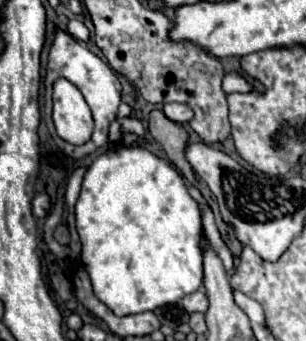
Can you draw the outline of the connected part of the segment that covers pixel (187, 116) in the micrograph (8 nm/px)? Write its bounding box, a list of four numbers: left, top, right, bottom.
[164,102,194,124]

